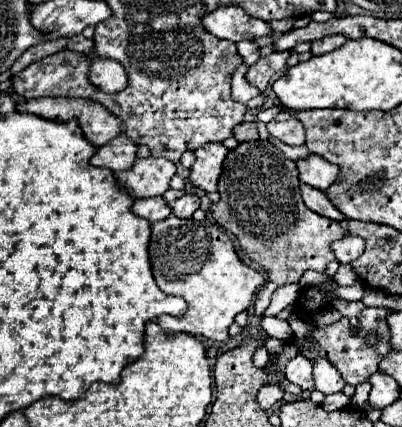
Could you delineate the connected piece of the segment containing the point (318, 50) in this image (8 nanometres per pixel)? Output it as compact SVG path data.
M332 34L332 36L326 36L326 38L320 38L316 42L312 42L312 54L318 56L318 54L324 54L324 52L332 52L336 48L340 48L348 38L342 36L342 34Z

